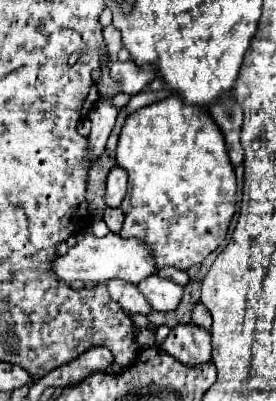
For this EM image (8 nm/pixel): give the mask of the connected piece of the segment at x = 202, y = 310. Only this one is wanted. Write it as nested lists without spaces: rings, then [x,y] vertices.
[[[201,302],[195,304],[195,308],[193,308],[193,324],[201,326],[205,330],[211,328],[211,314],[209,314],[209,310]]]

